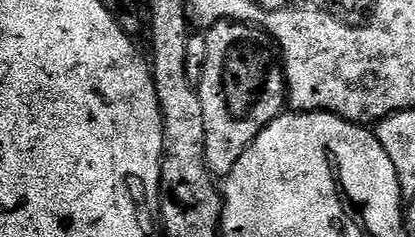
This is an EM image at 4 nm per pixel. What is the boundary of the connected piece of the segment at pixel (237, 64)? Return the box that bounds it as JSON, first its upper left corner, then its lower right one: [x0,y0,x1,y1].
[196,21,287,179]

